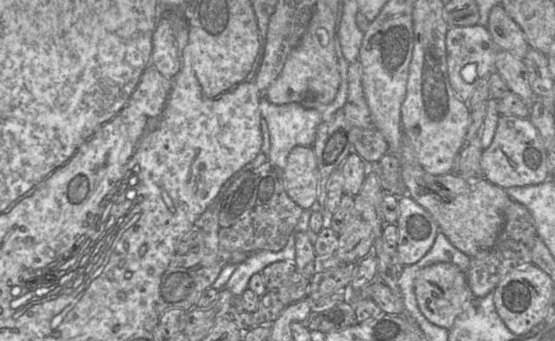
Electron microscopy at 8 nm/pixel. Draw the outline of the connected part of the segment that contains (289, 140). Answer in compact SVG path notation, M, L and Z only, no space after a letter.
M337 31L335 33L335 46L340 73L340 84L334 100L328 106L322 109L310 109L304 108L298 104L275 105L268 101L265 97L261 98L259 109L262 118L267 122L269 130L270 148L267 158L272 165L283 169L286 166L287 157L294 147L312 147L319 125L332 118L332 116L346 103L348 96L348 67L351 63L348 63L342 53Z

